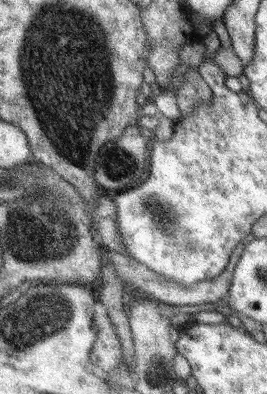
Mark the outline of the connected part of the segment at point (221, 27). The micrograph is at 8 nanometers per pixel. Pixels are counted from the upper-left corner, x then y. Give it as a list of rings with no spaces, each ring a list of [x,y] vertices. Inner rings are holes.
[[[214,20],[210,26],[219,38],[219,48],[212,61],[228,76],[239,78],[243,74],[243,64],[234,52],[230,34],[221,20]]]

